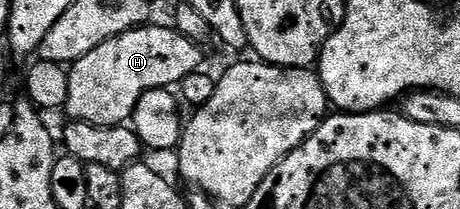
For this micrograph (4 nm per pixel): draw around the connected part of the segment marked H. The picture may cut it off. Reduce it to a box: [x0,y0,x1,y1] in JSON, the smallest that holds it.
[66,26,204,126]

